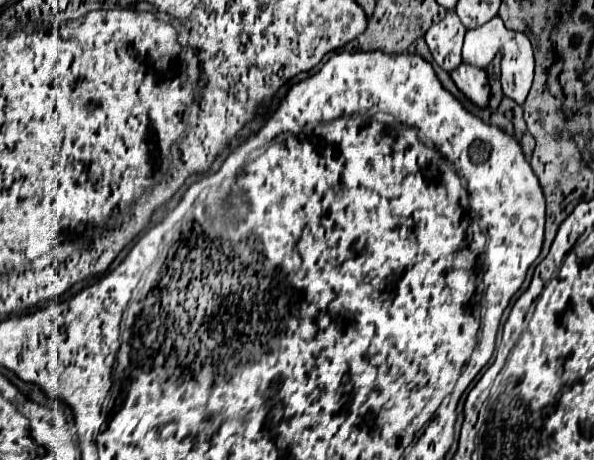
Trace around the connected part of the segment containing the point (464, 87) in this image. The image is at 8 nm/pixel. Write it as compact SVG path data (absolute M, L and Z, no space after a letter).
M461 63L459 69L455 73L451 73L455 85L459 87L459 91L471 99L477 107L487 109L489 107L489 99L491 99L491 87L489 87L489 79L487 73L479 67Z

